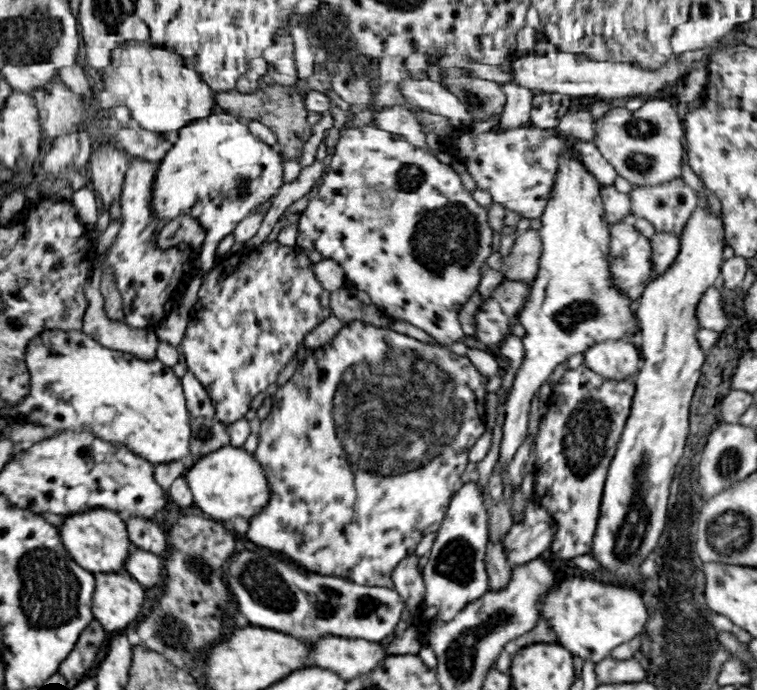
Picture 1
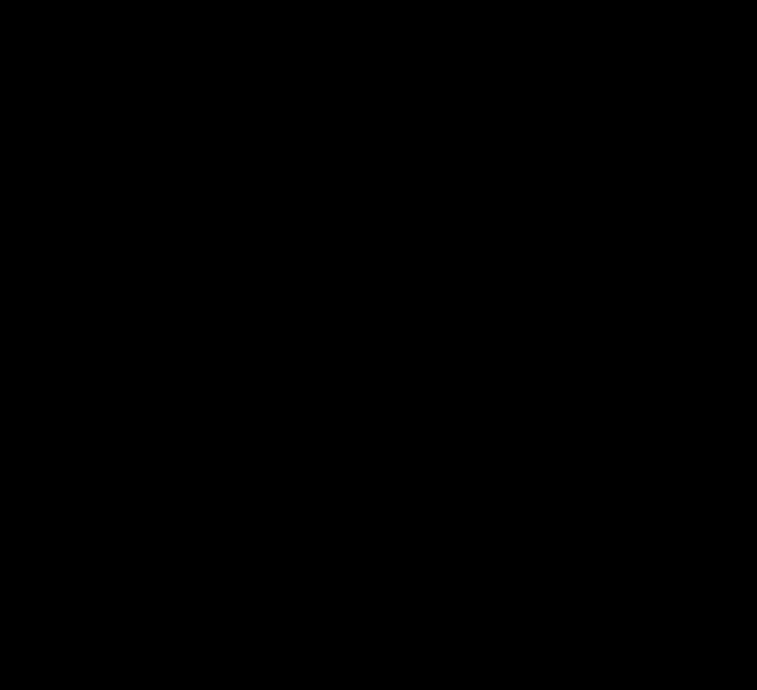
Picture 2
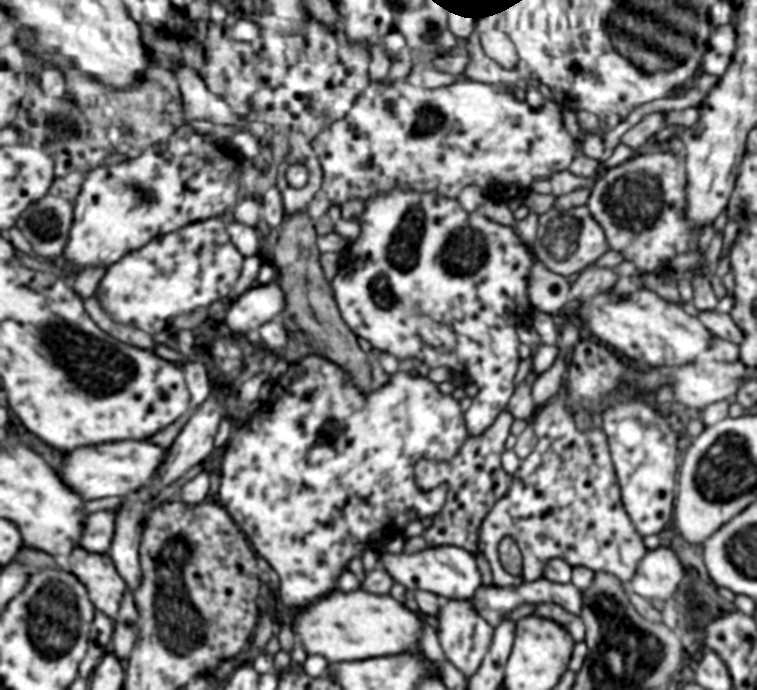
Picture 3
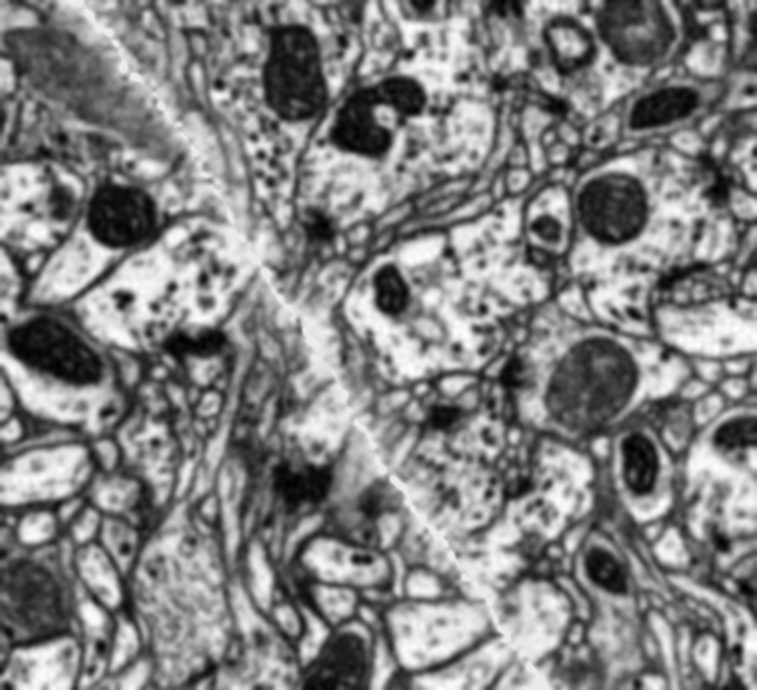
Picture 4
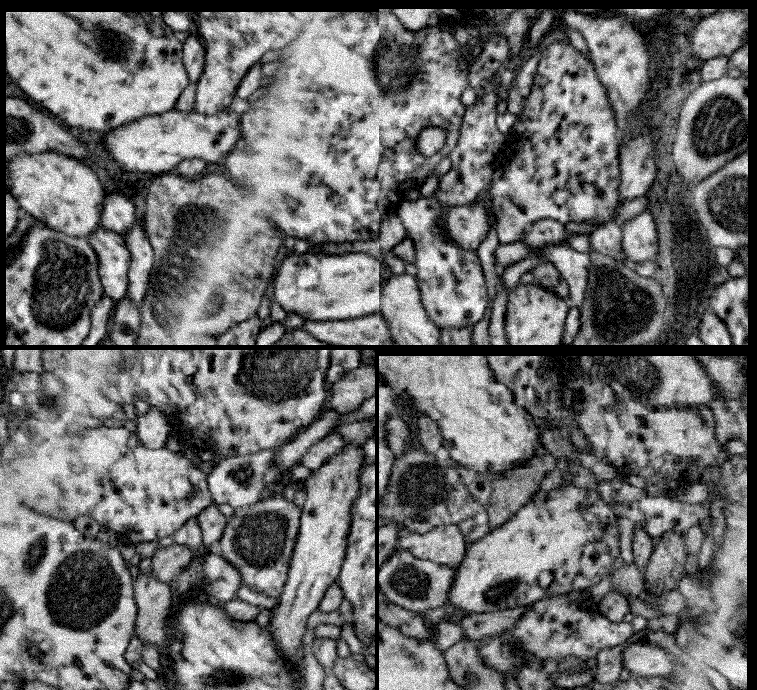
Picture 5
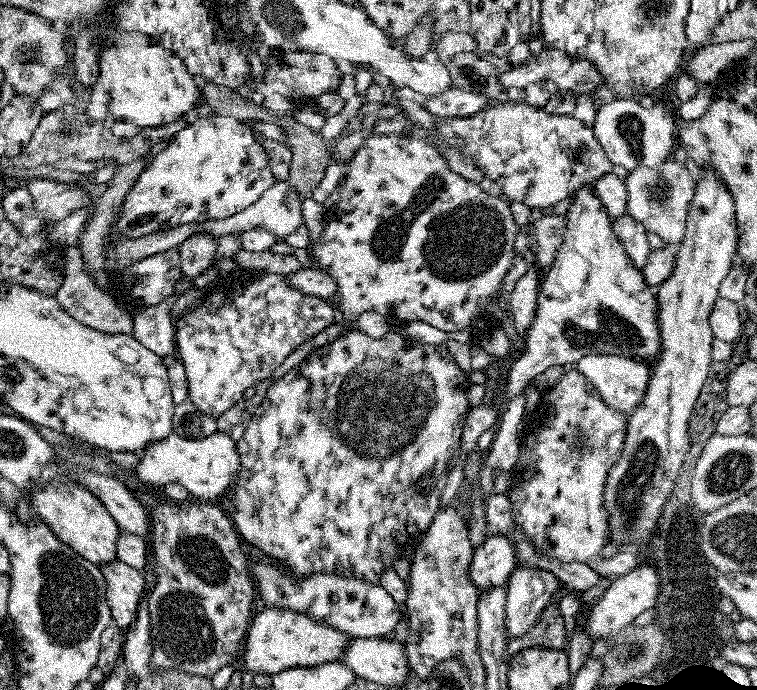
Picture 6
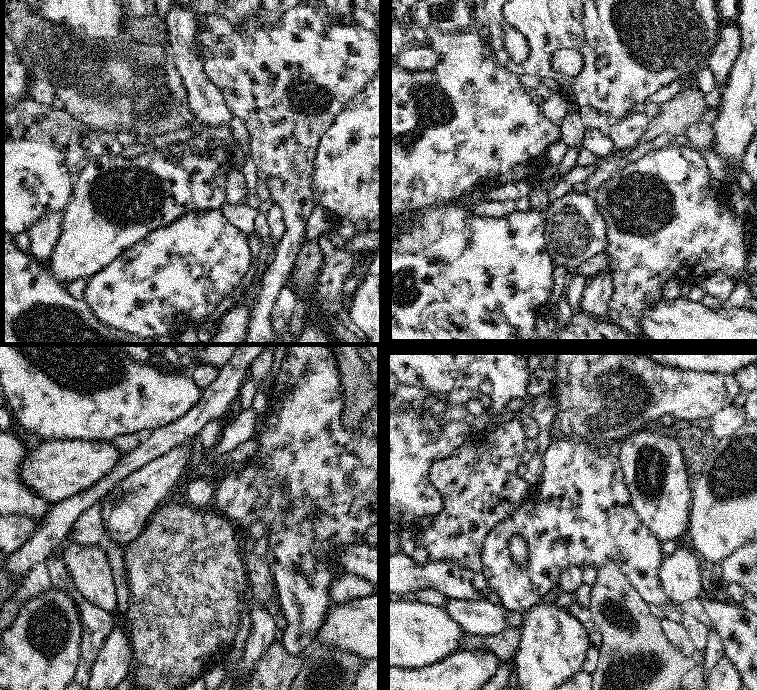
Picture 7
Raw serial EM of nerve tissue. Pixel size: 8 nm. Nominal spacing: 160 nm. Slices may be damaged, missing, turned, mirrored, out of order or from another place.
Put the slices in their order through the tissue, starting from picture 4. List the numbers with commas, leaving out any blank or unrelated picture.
4, 7, 3, 5, 6, 1

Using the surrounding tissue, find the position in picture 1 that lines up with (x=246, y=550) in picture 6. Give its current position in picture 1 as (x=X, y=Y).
(x=245, y=560)

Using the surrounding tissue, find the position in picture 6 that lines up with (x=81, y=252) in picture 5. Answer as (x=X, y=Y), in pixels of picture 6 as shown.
(x=84, y=572)

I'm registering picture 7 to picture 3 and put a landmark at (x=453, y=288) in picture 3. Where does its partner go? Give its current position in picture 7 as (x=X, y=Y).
(x=466, y=281)

